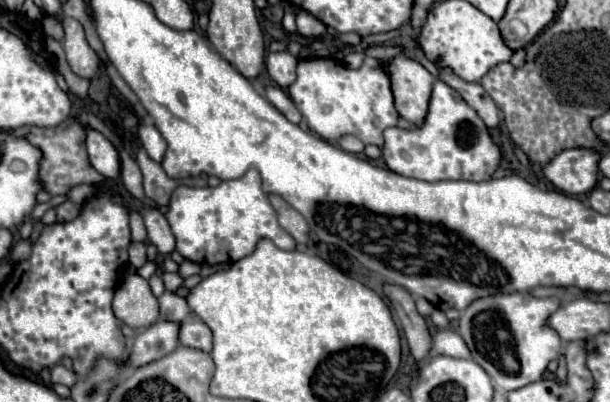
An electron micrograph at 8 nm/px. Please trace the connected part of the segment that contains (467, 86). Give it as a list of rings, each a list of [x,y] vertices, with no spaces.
[[[440,69],[440,77],[444,83],[448,83],[452,89],[456,89],[464,97],[464,101],[480,115],[480,119],[486,123],[488,129],[500,127],[498,107],[496,107],[494,99],[484,91],[482,85],[472,85],[468,81],[460,81],[460,77],[452,77],[452,73],[444,73],[444,69]]]

